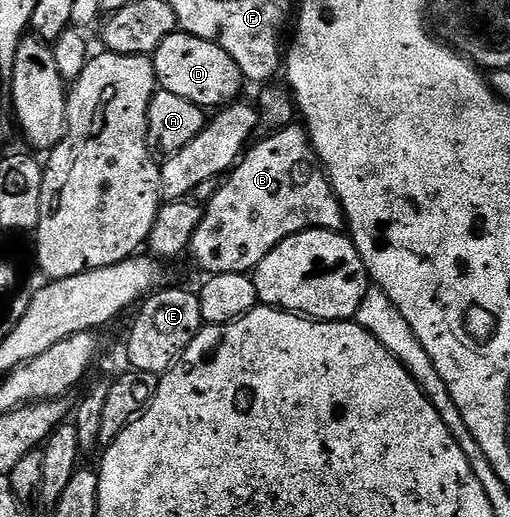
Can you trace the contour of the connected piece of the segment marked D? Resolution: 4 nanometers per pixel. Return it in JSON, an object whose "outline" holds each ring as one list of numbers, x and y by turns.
{"outline":[[182,31,171,33,157,47,153,54,155,80,159,89,173,91,189,103,197,103,205,111,215,111,240,100,239,92,245,86,245,78,237,63,221,51,218,43,197,39]]}

